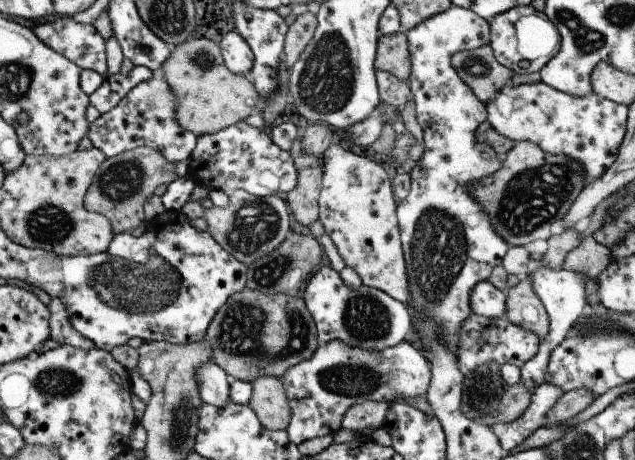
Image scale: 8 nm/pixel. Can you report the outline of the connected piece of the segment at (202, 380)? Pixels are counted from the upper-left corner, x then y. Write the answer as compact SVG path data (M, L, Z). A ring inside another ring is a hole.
M214 362L197 368L197 384L202 402L225 408L230 402L229 386L232 379Z

